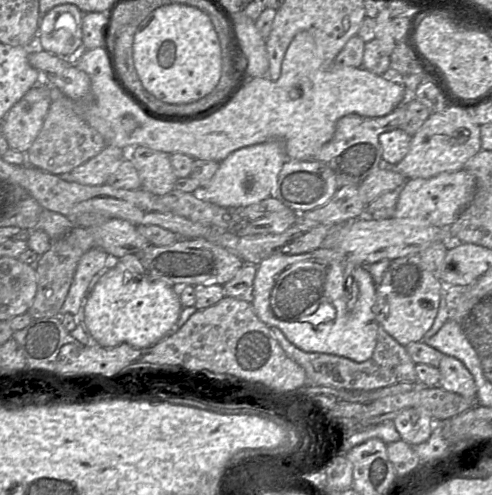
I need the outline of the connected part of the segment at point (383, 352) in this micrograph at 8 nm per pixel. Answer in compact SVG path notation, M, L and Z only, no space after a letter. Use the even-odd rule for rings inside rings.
M379 326L377 344L368 360L355 362L334 354L305 352L293 345L276 327L269 327L285 353L306 372L309 385L330 386L346 390L376 390L399 382L418 382L415 363L405 346L398 343L383 327Z

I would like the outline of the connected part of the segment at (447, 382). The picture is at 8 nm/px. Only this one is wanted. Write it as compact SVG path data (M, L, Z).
M444 355L439 366L439 386L443 389L462 395L476 397L476 385L472 374L457 358Z

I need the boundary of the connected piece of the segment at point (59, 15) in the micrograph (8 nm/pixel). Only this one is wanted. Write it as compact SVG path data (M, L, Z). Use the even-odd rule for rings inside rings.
M73 4L53 7L40 20L37 47L59 57L71 55L82 45L83 15Z

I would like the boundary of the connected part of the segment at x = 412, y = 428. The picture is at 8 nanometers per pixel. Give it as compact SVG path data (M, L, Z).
M407 408L393 419L401 439L409 445L417 445L428 440L434 420L423 408Z

